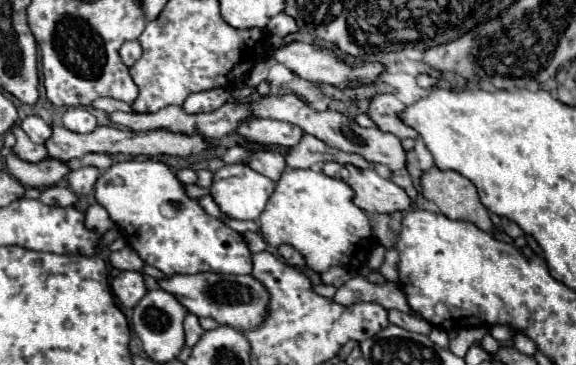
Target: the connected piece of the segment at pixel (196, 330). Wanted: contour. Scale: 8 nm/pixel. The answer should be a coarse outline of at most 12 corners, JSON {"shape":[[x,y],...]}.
{"shape":[[188,313],[184,319],[186,345],[194,347],[204,333],[198,317]]}

